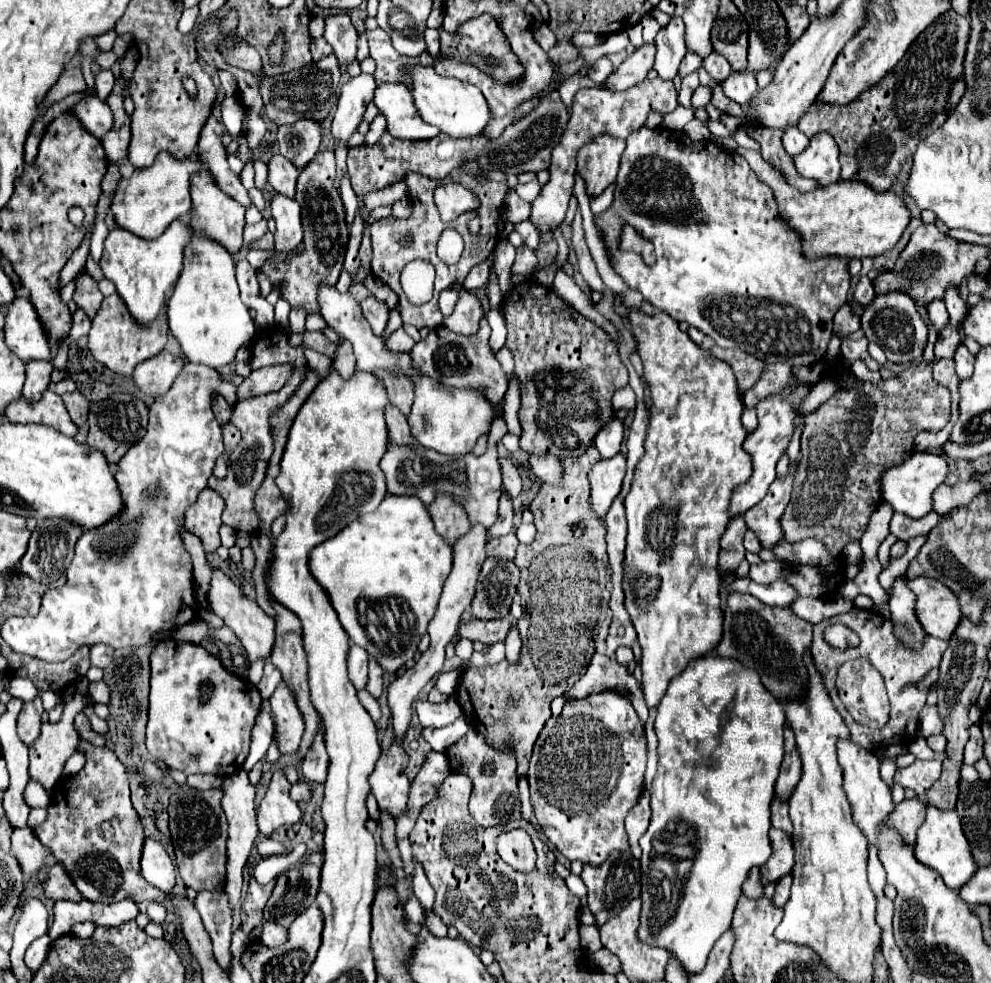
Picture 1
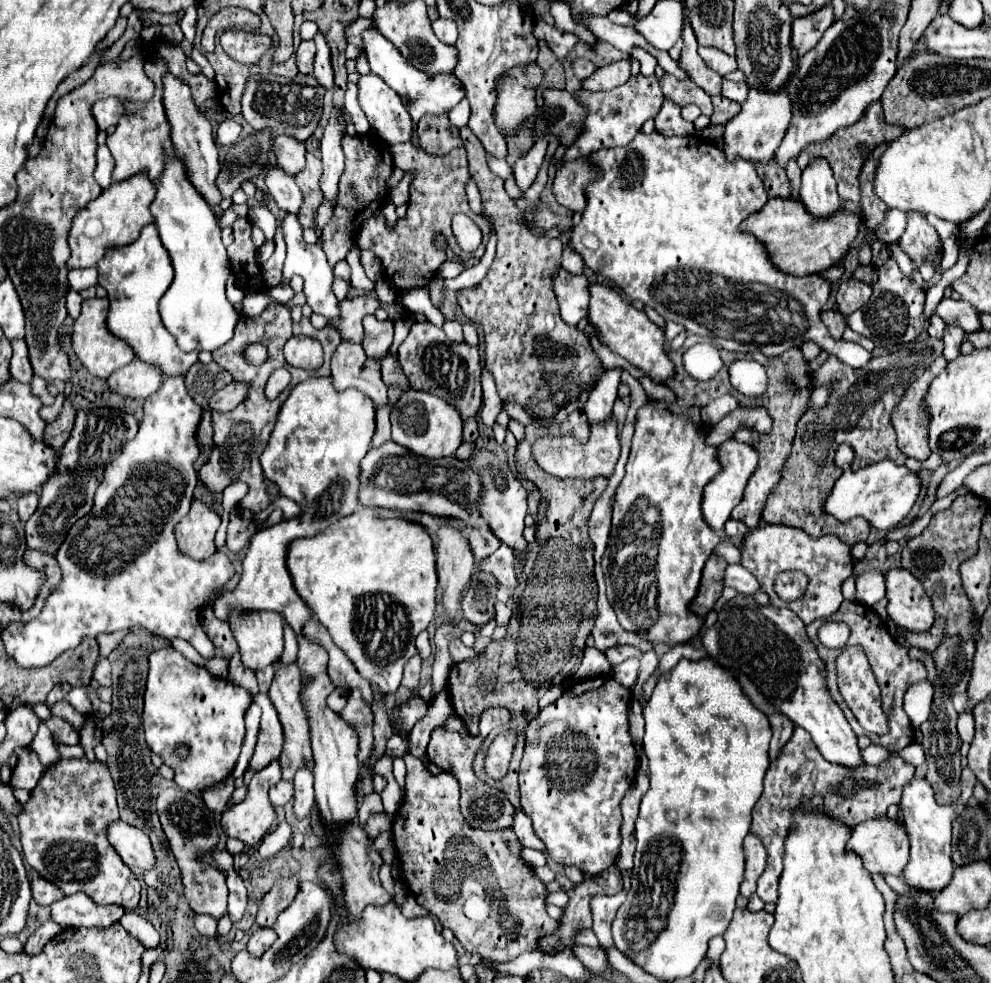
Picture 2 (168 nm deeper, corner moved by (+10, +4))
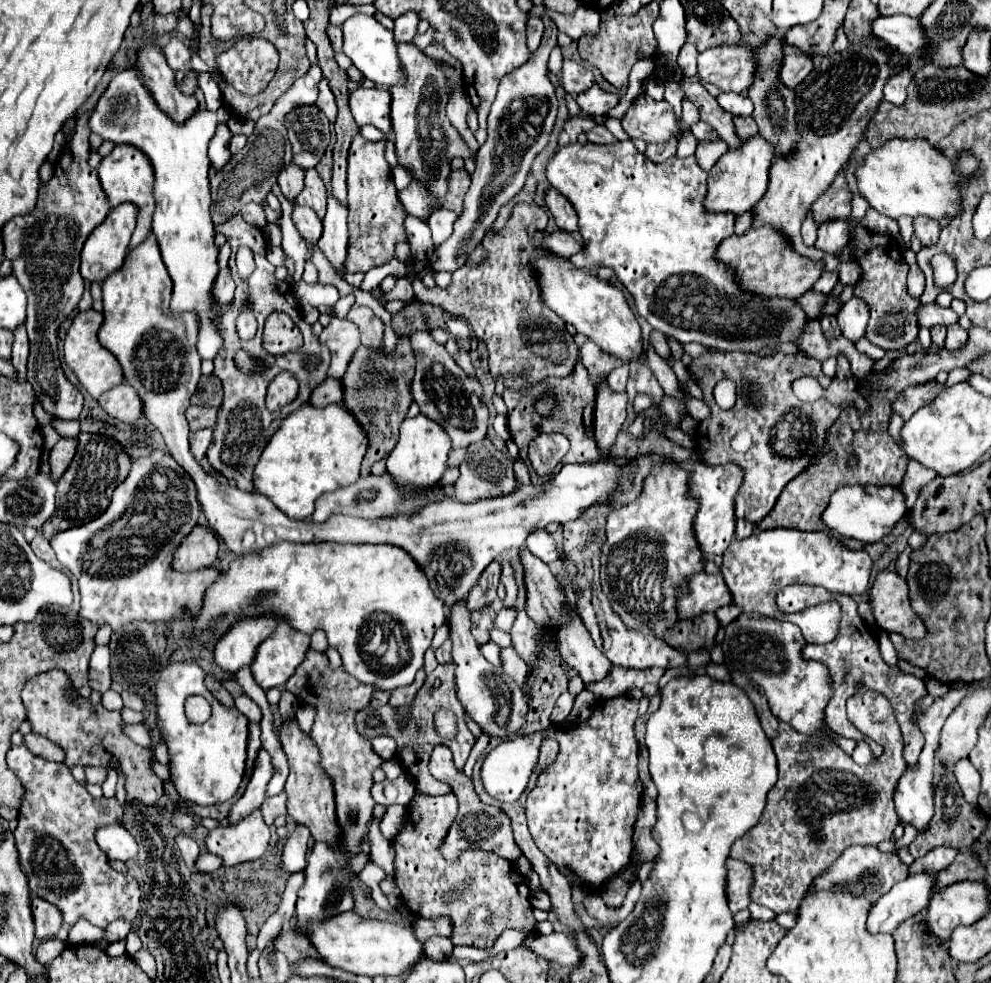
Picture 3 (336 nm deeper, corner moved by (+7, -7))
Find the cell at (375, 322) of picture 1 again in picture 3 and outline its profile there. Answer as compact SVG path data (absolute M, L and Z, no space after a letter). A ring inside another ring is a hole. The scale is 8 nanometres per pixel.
M333 317L329 327L325 327L319 335L319 341L329 347L331 351L331 365L327 369L327 377L341 379L347 371L347 365L351 361L351 355L355 353L355 347L361 345L359 341L359 329L349 323L347 319Z

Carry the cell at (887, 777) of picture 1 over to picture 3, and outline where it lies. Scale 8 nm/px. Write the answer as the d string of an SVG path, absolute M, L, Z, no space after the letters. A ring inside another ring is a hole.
M859 743L855 749L853 749L853 761L859 763L859 765L867 765L873 761L873 753L871 749L865 745L865 743Z

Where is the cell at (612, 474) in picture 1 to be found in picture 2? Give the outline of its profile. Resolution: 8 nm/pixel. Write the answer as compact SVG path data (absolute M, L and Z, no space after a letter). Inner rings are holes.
M614 416L604 422L596 424L590 428L590 440L586 444L578 444L576 438L572 436L562 436L562 438L540 438L532 446L534 458L540 468L544 468L548 474L558 476L558 478L576 478L576 480L596 480L596 478L610 478L618 456L620 456L620 442L616 434L616 420Z

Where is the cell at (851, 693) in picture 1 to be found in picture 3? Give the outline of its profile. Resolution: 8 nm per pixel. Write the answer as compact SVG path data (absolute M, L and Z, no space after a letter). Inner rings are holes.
M863 691L849 699L847 715L849 721L861 733L867 733L867 737L883 745L883 755L861 767L839 745L827 739L811 739L811 735L799 735L799 731L795 731L789 723L779 723L779 735L771 739L779 761L779 781L767 795L767 807L759 823L749 829L749 835L745 833L731 847L731 857L745 861L753 869L751 901L773 909L775 915L797 911L811 879L819 875L825 867L829 867L847 847L879 845L881 841L891 839L893 829L899 825L899 817L893 805L893 793L899 777L907 769L907 763L903 758L904 742L901 729L891 711L891 703L885 695L879 695L875 691Z

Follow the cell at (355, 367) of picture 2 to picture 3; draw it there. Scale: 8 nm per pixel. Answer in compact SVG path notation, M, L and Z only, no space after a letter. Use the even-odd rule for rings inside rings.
M327 379L325 383L321 383L309 399L309 405L313 407L325 407L331 403L339 403L343 399L343 387L339 379Z

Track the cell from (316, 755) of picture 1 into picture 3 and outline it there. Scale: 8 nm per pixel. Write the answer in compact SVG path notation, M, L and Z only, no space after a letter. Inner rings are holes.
M299 827L297 831L293 831L285 845L283 845L283 851L281 851L281 869L285 873L299 873L299 871L305 871L307 867L307 839L309 839L309 833L307 833L307 827Z

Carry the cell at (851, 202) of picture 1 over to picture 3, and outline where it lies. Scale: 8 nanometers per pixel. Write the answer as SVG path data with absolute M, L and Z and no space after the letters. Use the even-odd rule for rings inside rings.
M765 225L765 227L757 227L757 229L749 229L745 235L731 235L731 237L727 237L719 247L717 247L717 251L715 251L715 259L721 259L719 263L723 263L723 265L727 265L729 269L733 269L735 271L735 277L737 277L737 283L739 283L739 287L743 289L743 291L747 291L747 293L755 293L755 295L759 295L759 297L779 297L779 299L799 299L805 291L809 291L813 285L815 285L815 281L821 277L821 273L823 273L823 263L821 261L811 261L811 259L807 259L807 257L803 257L803 255L799 255L799 253L795 253L793 251L793 247L789 247L789 243L787 243L787 239L779 233L779 231L775 231L773 227L769 227L769 225Z

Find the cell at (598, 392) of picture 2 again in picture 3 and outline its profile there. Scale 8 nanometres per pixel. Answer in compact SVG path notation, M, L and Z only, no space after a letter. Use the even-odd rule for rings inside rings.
M623 363L621 367L613 369L607 377L607 383L611 385L613 391L625 391L625 385L627 385L627 379L629 379L629 363Z

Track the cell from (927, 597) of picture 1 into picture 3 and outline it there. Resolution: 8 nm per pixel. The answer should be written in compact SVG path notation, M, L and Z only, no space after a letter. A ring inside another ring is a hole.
M881 571L869 591L869 605L875 623L891 633L899 633L905 639L923 639L927 635L921 619L911 611L907 581L895 571Z

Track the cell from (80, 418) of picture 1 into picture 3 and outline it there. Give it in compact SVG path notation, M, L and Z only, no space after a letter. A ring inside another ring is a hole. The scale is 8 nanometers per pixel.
M59 439L59 443L49 453L49 465L51 465L51 477L55 481L61 479L61 475L67 471L73 455L75 455L77 441L75 439Z

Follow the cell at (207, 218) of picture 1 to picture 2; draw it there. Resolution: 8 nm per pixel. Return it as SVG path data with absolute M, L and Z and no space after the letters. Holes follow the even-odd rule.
M172 74L164 76L164 108L166 108L170 128L172 128L172 142L174 142L176 158L182 160L188 180L204 196L208 206L216 214L222 214L220 202L224 198L216 186L216 178L220 174L220 162L218 162L218 148L216 148L214 138L212 138L212 126L206 120L206 116L200 110L196 110L192 96L190 96L190 88L182 80L174 78Z

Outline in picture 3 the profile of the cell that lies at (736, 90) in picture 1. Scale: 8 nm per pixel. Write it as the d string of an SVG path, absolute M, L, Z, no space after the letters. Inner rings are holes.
M719 93L717 103L735 117L749 117L753 113L753 103L743 93Z

